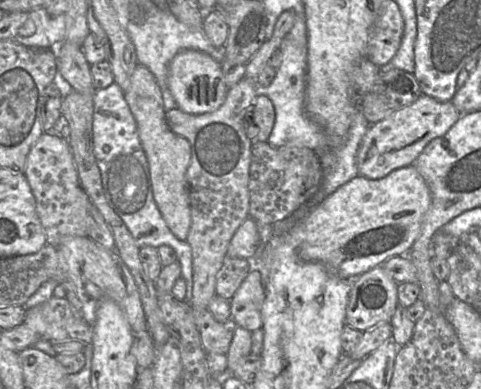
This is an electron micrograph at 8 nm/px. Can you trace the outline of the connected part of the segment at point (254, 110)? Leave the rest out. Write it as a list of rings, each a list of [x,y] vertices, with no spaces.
[[[262,92],[255,97],[245,119],[245,132],[252,143],[267,142],[275,123],[271,100]]]

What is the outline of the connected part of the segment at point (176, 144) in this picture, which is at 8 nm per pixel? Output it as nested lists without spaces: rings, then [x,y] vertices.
[[[140,64],[136,66],[129,87],[123,93],[136,121],[140,142],[146,154],[156,205],[173,235],[179,240],[186,241],[191,225],[189,185],[186,179],[191,160],[190,144],[185,138],[170,130],[165,118],[159,85],[145,66]]]

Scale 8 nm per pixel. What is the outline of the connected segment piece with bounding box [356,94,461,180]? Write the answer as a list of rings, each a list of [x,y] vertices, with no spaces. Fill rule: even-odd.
[[[422,94],[413,103],[370,125],[357,152],[359,175],[376,180],[395,169],[414,165],[425,146],[431,140],[443,136],[460,116],[452,101],[441,102]]]

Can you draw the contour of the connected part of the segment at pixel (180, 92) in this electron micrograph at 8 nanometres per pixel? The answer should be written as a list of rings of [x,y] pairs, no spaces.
[[[182,50],[173,57],[168,67],[167,81],[177,107],[193,115],[217,110],[223,104],[228,92],[221,64],[211,56],[196,50]]]

